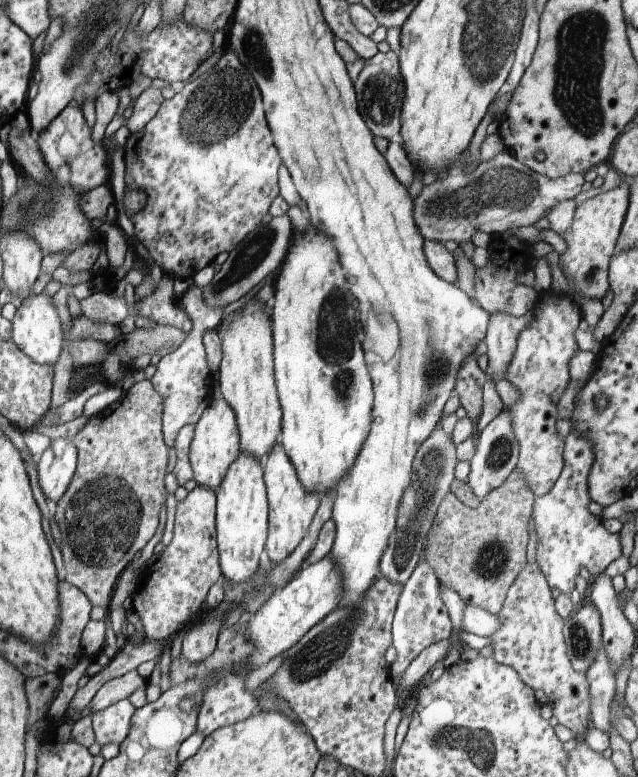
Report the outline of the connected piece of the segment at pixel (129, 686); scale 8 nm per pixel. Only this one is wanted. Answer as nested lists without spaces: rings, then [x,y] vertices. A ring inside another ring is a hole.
[[[130,670],[123,676],[114,678],[106,682],[90,700],[90,716],[117,704],[124,698],[129,698],[130,694],[138,688],[146,688],[148,680],[140,677],[137,670]]]

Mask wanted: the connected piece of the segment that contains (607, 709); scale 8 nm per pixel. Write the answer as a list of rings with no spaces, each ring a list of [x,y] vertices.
[[[604,647],[585,673],[590,686],[591,725],[610,734],[611,704],[615,698],[615,676]]]

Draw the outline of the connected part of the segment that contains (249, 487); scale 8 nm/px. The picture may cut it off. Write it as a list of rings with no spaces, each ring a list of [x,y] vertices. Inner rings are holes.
[[[240,453],[216,490],[215,528],[222,575],[235,583],[246,582],[257,572],[269,532],[269,503],[263,462]]]

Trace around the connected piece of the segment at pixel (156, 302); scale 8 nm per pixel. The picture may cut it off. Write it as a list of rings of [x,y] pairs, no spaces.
[[[164,276],[152,296],[146,296],[146,298],[142,298],[142,300],[136,300],[137,308],[140,311],[138,316],[150,318],[150,320],[156,322],[157,325],[173,325],[177,330],[180,329],[182,332],[190,332],[193,325],[187,316],[186,310],[182,308],[175,298],[173,287],[174,280]]]

